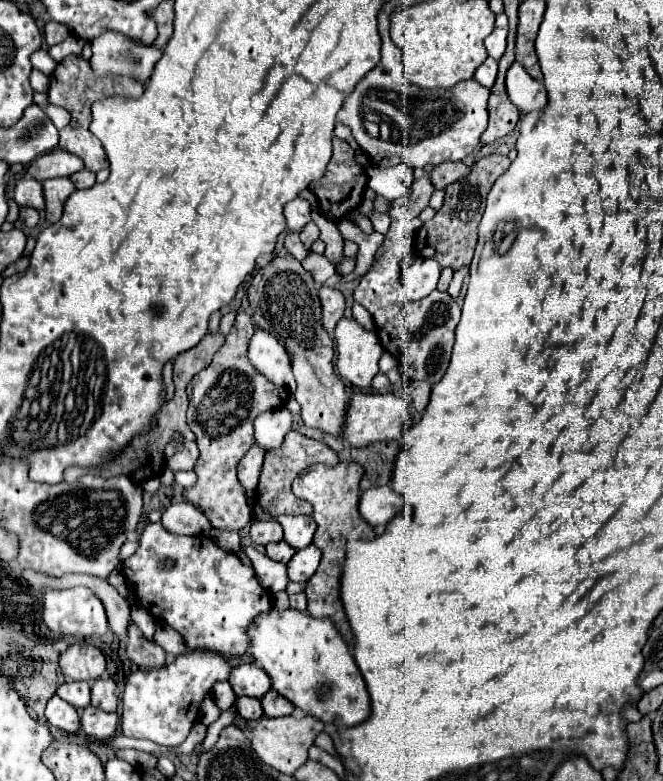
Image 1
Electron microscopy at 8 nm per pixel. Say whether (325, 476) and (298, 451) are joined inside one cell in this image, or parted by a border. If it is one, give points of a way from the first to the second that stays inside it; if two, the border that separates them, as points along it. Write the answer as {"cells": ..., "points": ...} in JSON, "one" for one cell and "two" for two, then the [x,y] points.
{"cells":"two","points":[[292,483],[295,477],[298,477],[307,467],[317,463],[332,467],[339,464],[342,458]]}

